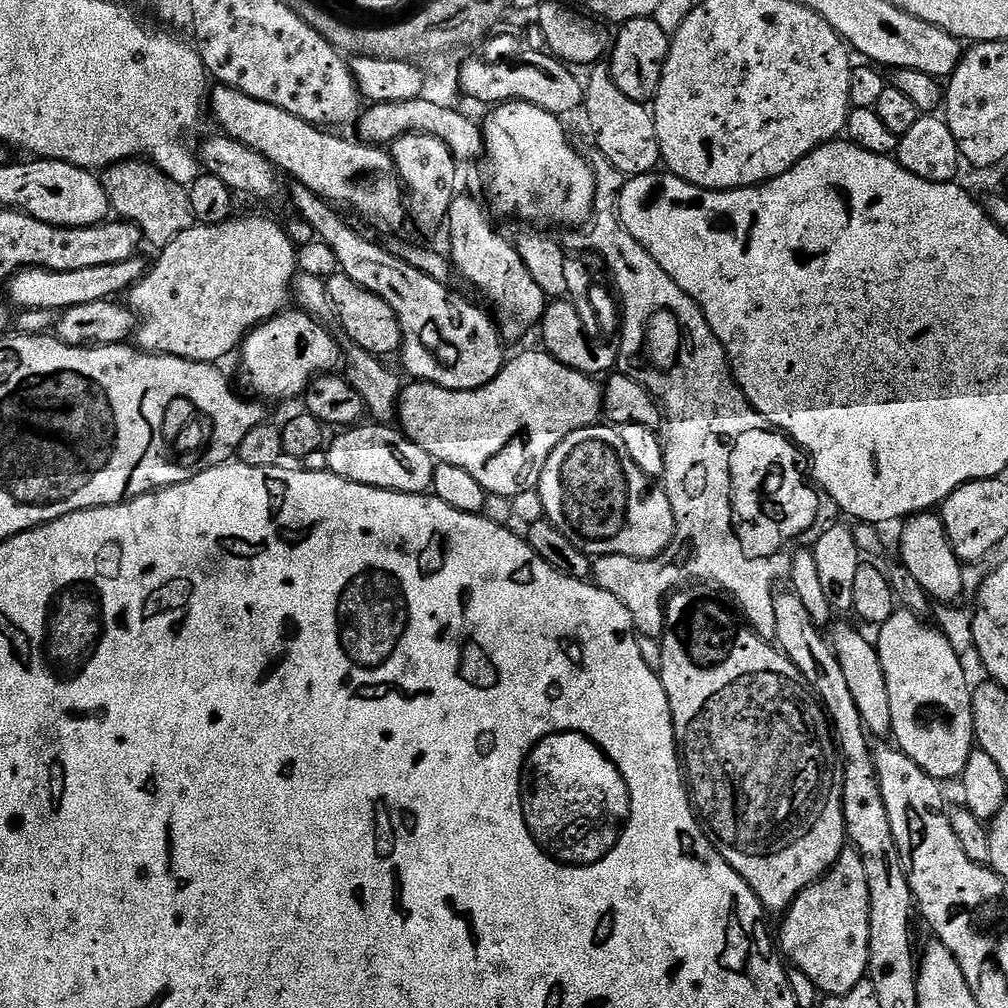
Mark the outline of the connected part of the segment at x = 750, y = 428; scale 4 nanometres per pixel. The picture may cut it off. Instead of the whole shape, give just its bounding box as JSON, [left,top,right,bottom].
[586,224,821,640]

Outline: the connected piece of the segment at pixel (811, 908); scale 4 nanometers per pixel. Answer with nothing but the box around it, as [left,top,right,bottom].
[779,847,870,997]

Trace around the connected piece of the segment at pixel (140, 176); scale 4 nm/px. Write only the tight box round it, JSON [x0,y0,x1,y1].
[102,158,194,246]

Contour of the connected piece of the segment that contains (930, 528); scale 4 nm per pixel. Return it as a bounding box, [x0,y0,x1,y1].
[899,510,966,605]

